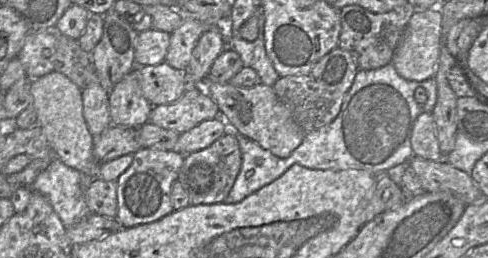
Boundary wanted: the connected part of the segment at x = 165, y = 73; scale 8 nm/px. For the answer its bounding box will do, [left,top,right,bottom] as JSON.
[135,61,186,107]

